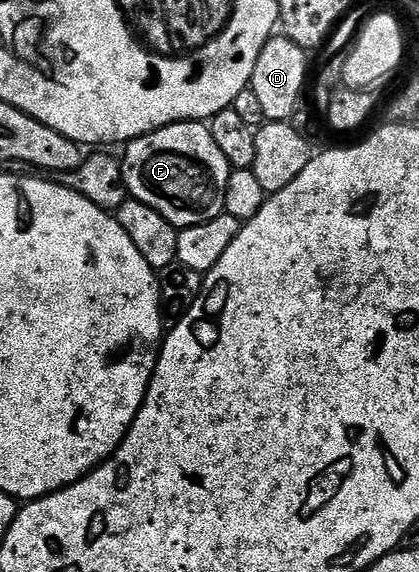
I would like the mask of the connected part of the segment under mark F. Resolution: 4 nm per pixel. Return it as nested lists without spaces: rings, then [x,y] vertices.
[[[177,121],[174,125],[136,137],[128,142],[124,149],[125,186],[129,188],[130,198],[147,203],[147,207],[155,207],[155,211],[159,211],[163,219],[176,225],[178,230],[191,227],[195,223],[207,223],[207,219],[215,219],[225,212],[227,179],[231,170],[227,159],[223,159],[223,151],[219,151],[208,124],[199,121]]]

